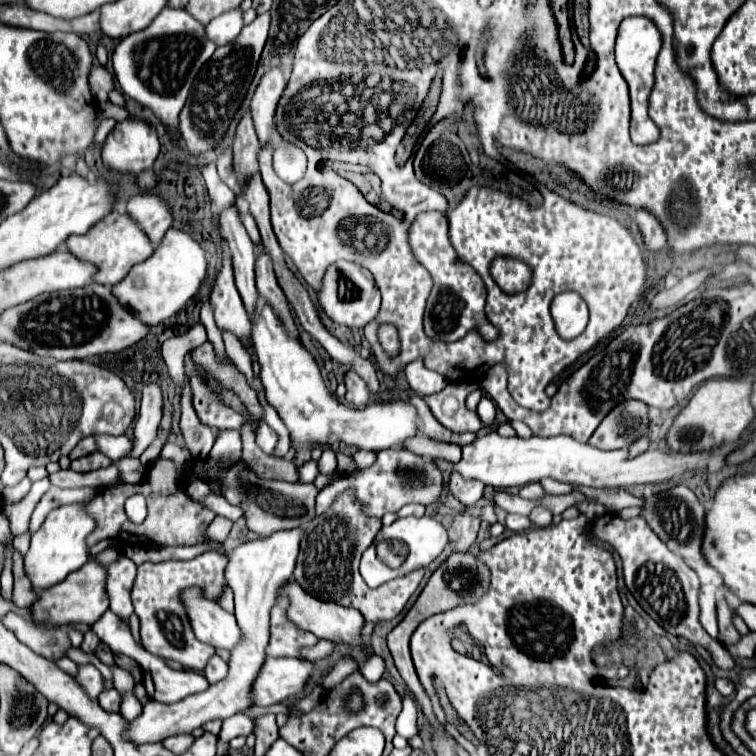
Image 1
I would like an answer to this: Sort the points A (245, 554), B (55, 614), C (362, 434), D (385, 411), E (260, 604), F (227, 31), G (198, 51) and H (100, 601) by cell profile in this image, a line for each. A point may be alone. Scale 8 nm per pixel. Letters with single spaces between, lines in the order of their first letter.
A E
B H
C D
F
G

